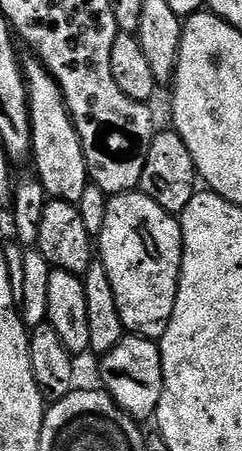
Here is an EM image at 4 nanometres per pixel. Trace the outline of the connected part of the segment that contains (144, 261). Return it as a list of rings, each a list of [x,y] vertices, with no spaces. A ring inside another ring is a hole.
[[[140,191],[118,193],[109,197],[107,219],[103,219],[103,231],[99,238],[99,263],[111,279],[111,291],[115,291],[119,319],[123,323],[126,334],[160,342],[167,331],[167,323],[171,323],[171,315],[175,311],[182,259],[181,223],[174,214],[163,211],[163,207],[155,203],[155,199]]]

